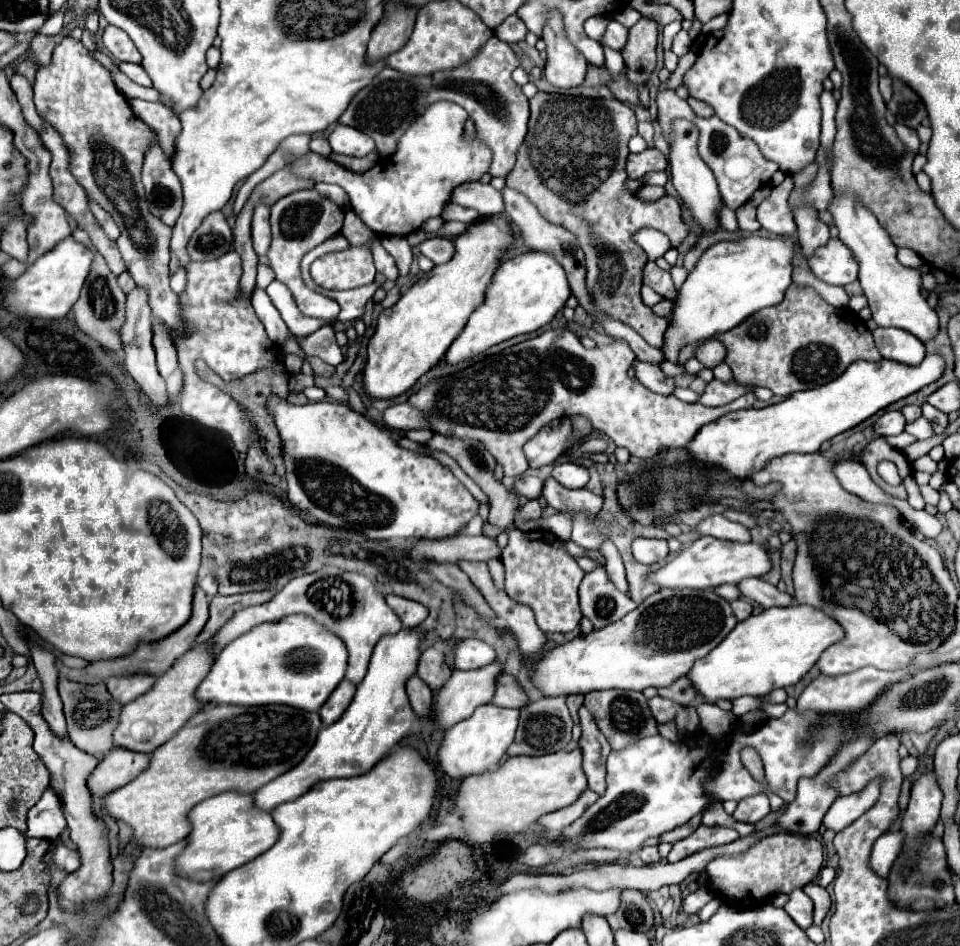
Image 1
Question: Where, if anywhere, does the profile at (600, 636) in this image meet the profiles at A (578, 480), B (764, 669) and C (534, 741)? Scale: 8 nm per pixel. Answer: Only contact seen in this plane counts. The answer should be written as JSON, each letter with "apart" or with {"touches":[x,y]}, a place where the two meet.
{"A":"apart","B":{"touches":[714,647]},"C":{"touches":[555,695]}}

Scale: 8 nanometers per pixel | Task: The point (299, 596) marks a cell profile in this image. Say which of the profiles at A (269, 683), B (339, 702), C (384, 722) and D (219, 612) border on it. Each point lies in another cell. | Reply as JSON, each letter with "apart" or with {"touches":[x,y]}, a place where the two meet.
{"A":{"touches":[309,617]},"B":{"touches":[350,681]},"C":{"touches":[373,650]},"D":{"touches":[239,610]}}

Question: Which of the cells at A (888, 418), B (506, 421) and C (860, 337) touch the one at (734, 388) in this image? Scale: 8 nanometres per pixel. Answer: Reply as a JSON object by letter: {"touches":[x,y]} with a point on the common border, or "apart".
{"A":"apart","B":{"touches":[726,403]},"C":{"touches":[743,383]}}

